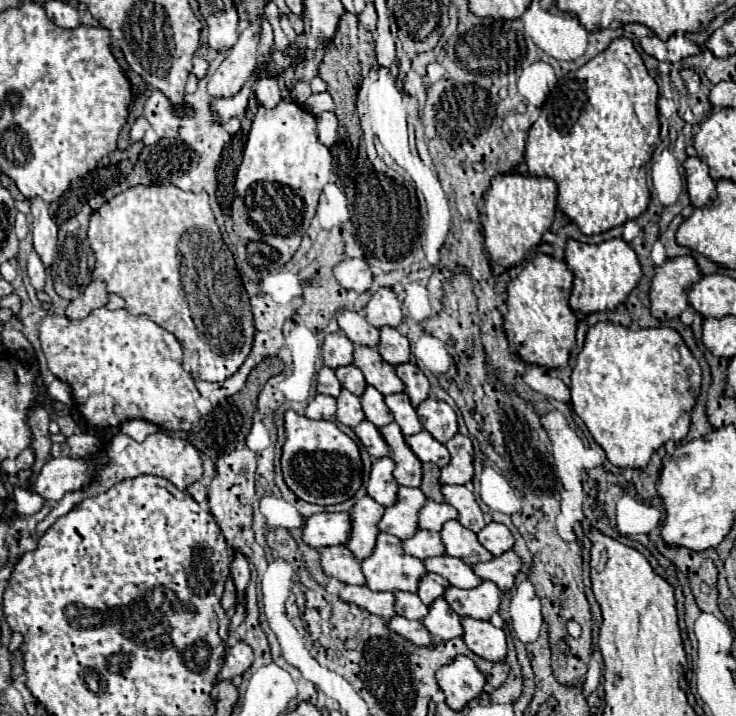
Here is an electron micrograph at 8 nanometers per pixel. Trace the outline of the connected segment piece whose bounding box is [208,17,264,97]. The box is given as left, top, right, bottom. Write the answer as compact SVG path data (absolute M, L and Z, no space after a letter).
M256 17L240 33L240 39L232 47L230 55L222 61L218 71L210 77L208 93L212 97L230 97L230 95L236 95L244 87L250 71L254 71L254 67L256 67L259 60L256 51L258 35L262 31L262 27L260 27L262 19L264 17Z

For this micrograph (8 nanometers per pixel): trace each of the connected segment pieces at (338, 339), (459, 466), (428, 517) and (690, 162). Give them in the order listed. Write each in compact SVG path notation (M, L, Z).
M342 331L326 335L324 345L322 345L322 357L324 357L326 367L338 369L338 367L350 365L352 353L354 353L354 343L350 343L350 339Z
M454 435L446 449L450 451L450 463L442 467L440 481L444 485L466 485L474 477L474 449L472 441L466 435Z
M426 501L426 505L420 511L420 529L442 531L442 525L450 519L456 519L456 517L458 517L458 511L452 505Z
M688 157L684 163L686 171L686 187L694 207L710 205L716 199L716 183L708 173L708 165L698 157Z

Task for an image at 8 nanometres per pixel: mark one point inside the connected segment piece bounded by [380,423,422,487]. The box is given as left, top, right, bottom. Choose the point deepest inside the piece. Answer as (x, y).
(408, 471)

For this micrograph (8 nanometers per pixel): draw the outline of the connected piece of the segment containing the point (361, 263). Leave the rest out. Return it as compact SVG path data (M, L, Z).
M346 259L334 267L334 277L344 289L364 293L372 285L372 273L364 259Z

